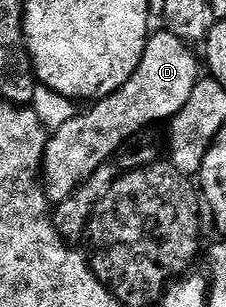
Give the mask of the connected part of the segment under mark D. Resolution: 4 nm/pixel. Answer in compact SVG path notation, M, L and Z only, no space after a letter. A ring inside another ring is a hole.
M167 31L153 32L148 38L146 51L142 55L134 75L130 75L130 79L121 89L114 91L114 95L103 97L91 107L85 108L88 109L85 113L84 110L77 112L76 117L70 119L70 123L65 123L64 126L55 129L44 148L42 162L42 184L49 202L59 203L62 199L74 195L74 191L78 187L82 187L82 183L86 183L86 179L90 179L90 175L94 175L94 171L98 171L98 167L109 164L119 154L124 143L129 141L135 133L159 126L159 121L171 122L172 118L178 115L178 111L182 111L182 107L186 107L196 82L202 77L201 62L200 65L196 62L192 49L193 46L189 42L178 39L178 35Z

